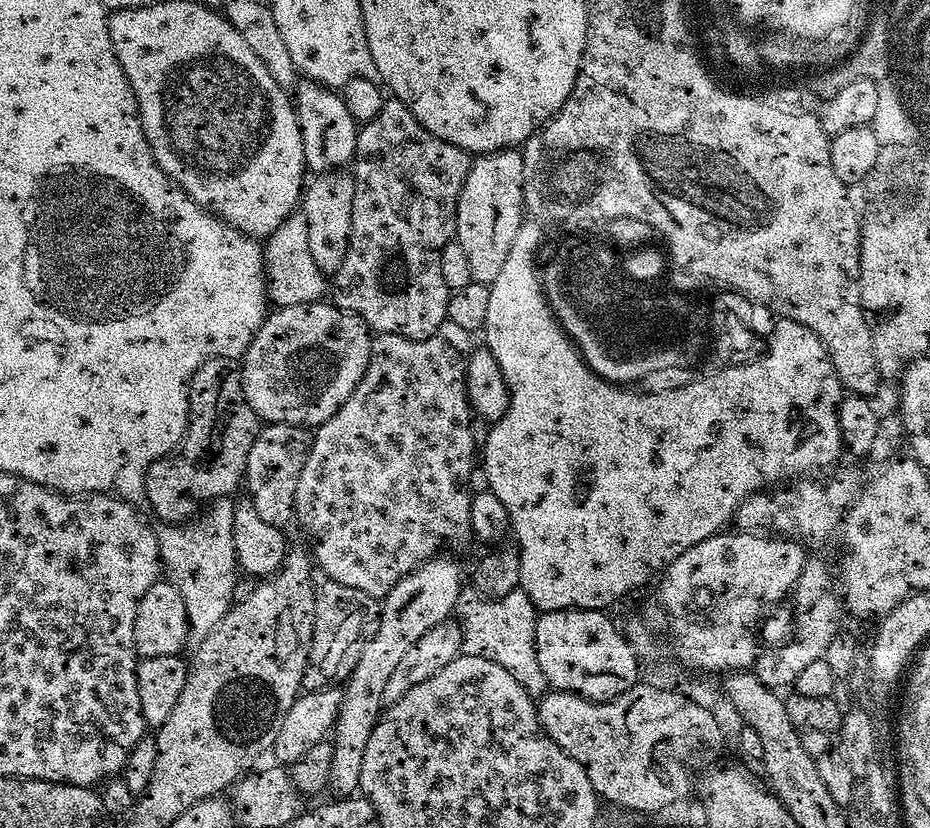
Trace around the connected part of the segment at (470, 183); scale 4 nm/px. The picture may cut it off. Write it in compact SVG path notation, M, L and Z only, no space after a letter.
M515 147L477 155L466 174L456 211L455 243L460 243L464 264L473 281L491 286L506 263L506 254L526 219L524 209L524 167Z

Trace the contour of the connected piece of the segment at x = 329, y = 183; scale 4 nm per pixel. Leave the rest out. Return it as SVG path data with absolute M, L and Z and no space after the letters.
M337 170L313 175L302 192L302 211L306 216L307 237L315 265L327 278L335 276L350 238L350 214L354 210L354 178L351 171Z

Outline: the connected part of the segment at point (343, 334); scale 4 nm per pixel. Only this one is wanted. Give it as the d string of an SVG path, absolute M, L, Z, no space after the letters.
M331 302L292 305L284 308L277 307L275 310L269 311L267 315L265 315L263 322L260 324L260 328L254 334L250 346L245 350L242 357L240 377L242 378L242 386L246 394L246 402L250 402L250 406L254 410L256 417L269 424L293 424L299 428L309 430L319 428L320 425L326 423L326 421L340 409L342 402L346 402L346 398L350 398L350 394L354 394L354 386L358 386L358 382L362 382L362 374L366 374L366 366L370 362L372 337L373 333L370 331L366 321L358 318L352 312L342 311Z

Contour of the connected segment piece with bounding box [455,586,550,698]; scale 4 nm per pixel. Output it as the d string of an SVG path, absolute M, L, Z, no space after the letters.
M472 586L461 587L460 600L456 603L455 615L460 622L463 655L486 658L498 662L534 698L549 691L546 674L538 662L538 650L534 650L534 630L538 610L522 590L510 592L505 596L489 598L481 595Z

